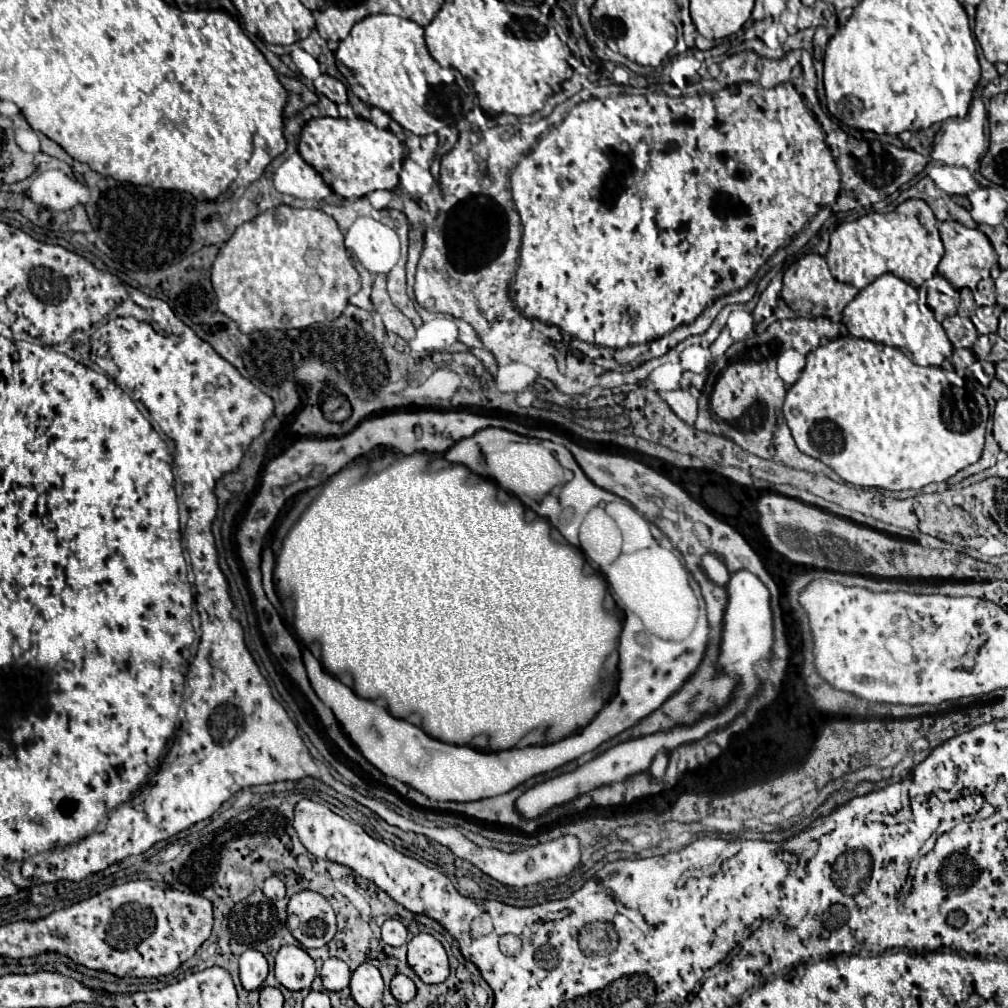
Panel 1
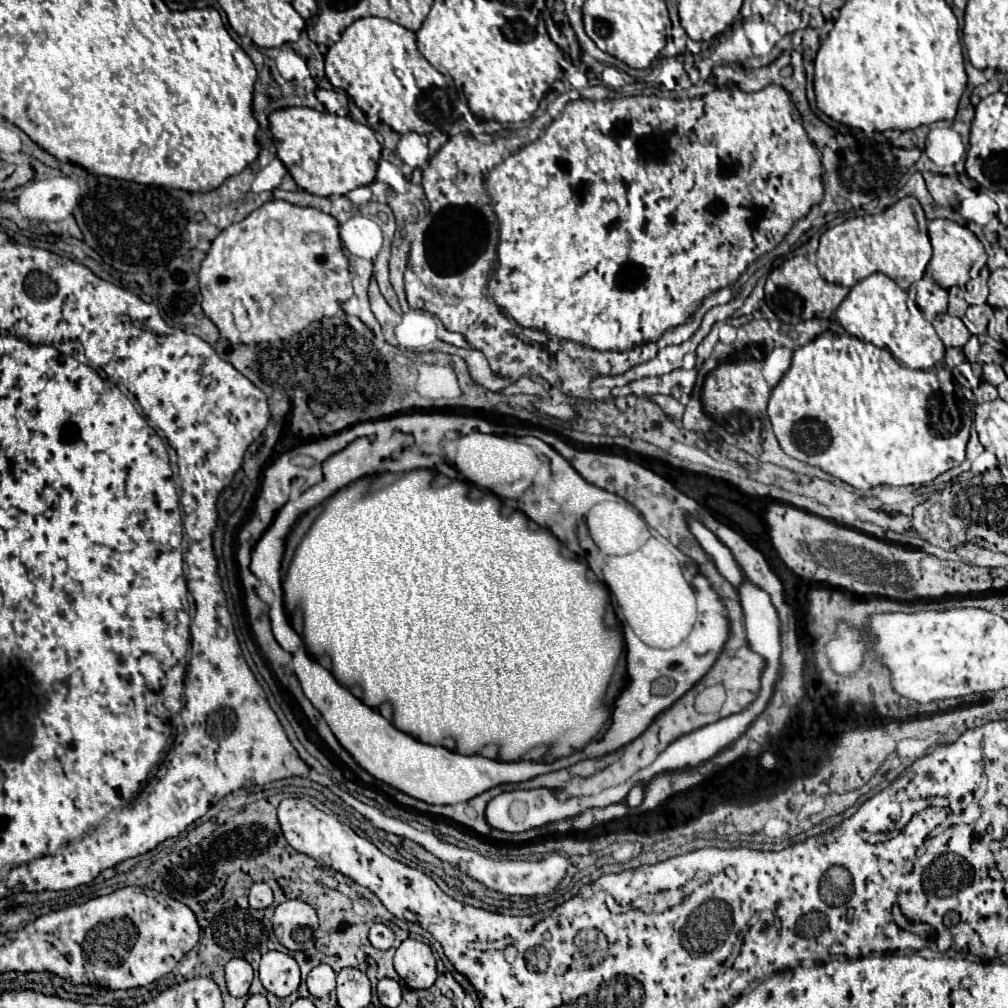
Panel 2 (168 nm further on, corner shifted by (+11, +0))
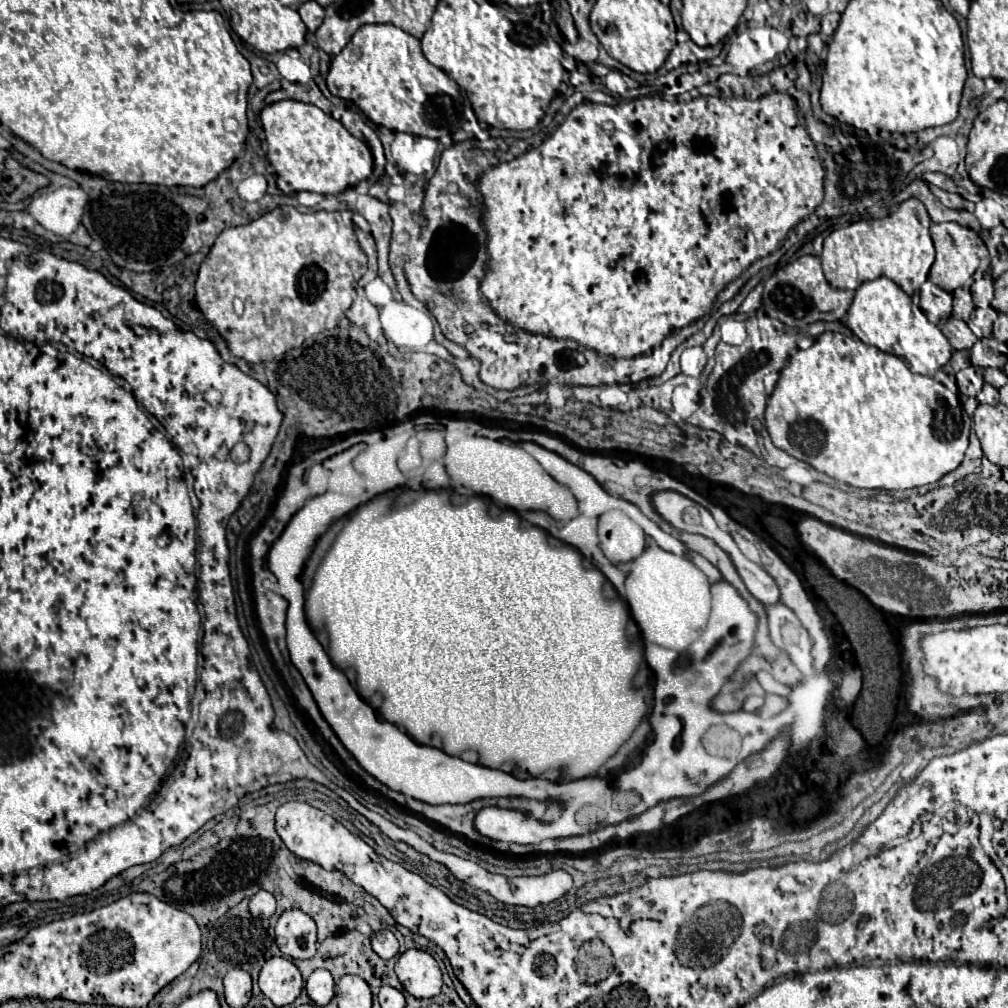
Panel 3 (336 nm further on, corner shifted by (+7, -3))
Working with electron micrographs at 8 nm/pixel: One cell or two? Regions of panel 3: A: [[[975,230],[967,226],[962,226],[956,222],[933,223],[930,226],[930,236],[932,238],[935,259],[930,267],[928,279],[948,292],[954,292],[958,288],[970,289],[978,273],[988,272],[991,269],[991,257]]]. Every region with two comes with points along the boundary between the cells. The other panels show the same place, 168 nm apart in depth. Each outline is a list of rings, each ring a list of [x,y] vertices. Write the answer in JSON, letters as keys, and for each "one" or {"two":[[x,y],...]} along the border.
{"A":"one"}

